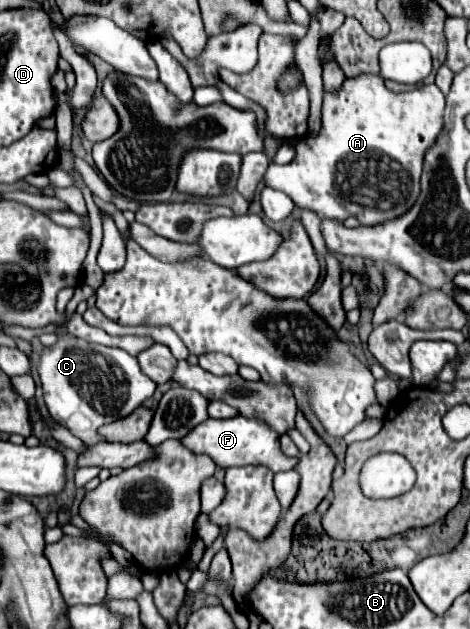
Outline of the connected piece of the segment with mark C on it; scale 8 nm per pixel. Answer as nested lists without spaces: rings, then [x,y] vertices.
[[[68,333],[60,335],[52,347],[42,349],[36,369],[48,413],[86,445],[100,443],[98,429],[102,425],[130,415],[156,389],[156,383],[142,373],[136,357],[122,349],[88,343]]]

